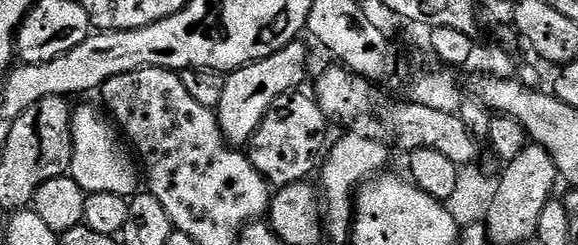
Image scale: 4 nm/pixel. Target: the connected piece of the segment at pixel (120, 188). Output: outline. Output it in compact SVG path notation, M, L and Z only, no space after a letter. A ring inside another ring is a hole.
M75 106L73 108L70 117L70 136L74 146L74 156L70 162L68 174L76 181L76 185L80 185L80 189L88 193L116 193L127 197L133 196L140 187L139 164L132 158L115 124L101 110L99 111L94 107Z

